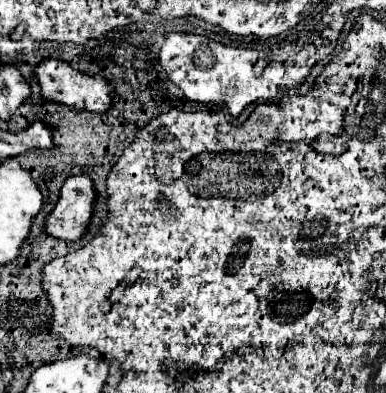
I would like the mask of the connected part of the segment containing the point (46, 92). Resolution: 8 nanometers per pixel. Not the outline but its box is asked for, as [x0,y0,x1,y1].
[34,59,114,113]

